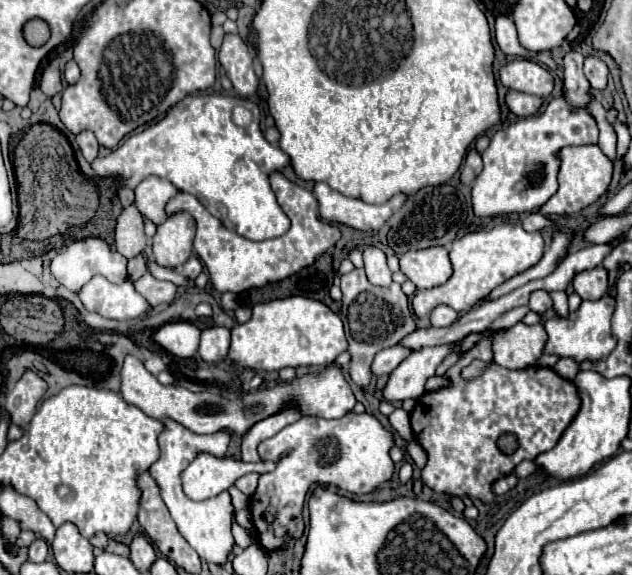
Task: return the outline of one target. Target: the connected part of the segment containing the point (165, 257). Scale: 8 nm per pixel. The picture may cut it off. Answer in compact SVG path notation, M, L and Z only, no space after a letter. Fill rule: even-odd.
M187 211L167 215L167 219L157 225L153 237L153 255L161 267L175 269L183 265L193 251L195 221Z

